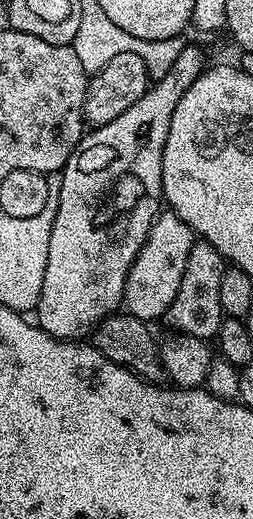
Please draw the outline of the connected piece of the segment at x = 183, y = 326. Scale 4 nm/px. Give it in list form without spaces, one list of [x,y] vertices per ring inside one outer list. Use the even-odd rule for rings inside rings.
[[[197,239],[193,243],[190,250],[190,258],[186,258],[186,271],[182,274],[182,286],[178,290],[178,294],[174,298],[171,306],[165,310],[162,317],[163,323],[168,323],[173,333],[182,336],[193,336],[199,340],[211,341],[218,334],[218,330],[222,326],[225,315],[222,310],[222,297],[220,297],[219,289],[222,287],[222,274],[226,267],[224,255],[218,250],[214,250],[214,246],[210,246],[205,240]]]

